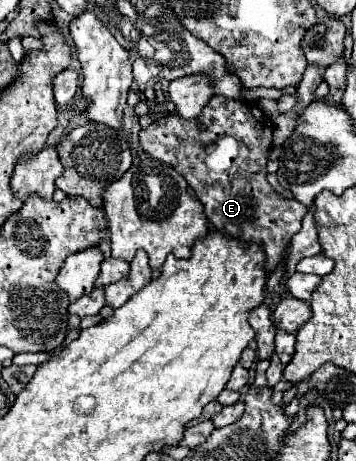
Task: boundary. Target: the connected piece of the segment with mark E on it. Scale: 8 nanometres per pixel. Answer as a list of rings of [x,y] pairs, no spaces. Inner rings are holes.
[[[214,96],[194,120],[180,118],[178,112],[162,114],[154,124],[140,130],[140,146],[148,156],[170,164],[186,178],[216,230],[240,242],[262,244],[268,272],[276,268],[308,208],[296,200],[284,200],[268,184],[266,162],[272,146],[272,122],[254,102]],[[200,124],[204,130],[198,128]]]

